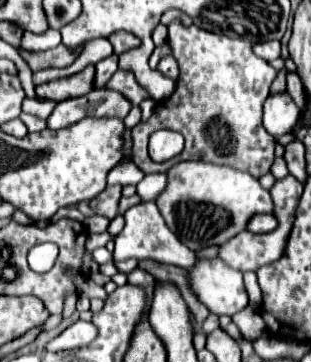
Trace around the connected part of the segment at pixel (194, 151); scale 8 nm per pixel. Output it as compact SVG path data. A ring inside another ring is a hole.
M180 19L168 25L168 43L180 65L180 77L174 93L156 105L150 121L138 123L132 129L130 159L144 173L166 173L170 167L188 159L232 165L254 177L268 173L274 161L276 139L262 127L262 107L278 71L254 55L252 43L246 43L246 39L216 35L194 25L186 27ZM154 129L182 133L186 139L184 151L164 163L152 161L146 145Z

